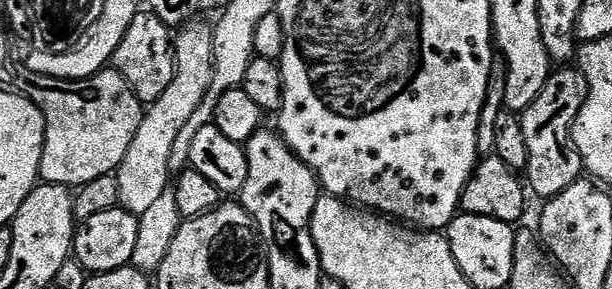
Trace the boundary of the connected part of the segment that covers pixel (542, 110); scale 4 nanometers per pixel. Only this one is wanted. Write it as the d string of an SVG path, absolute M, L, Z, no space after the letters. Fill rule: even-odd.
M561 66L550 75L547 86L531 102L531 106L521 116L523 138L527 138L528 187L537 196L552 198L558 196L567 186L582 179L581 155L573 141L573 123L579 110L585 104L585 76L576 66ZM561 68L561 69L560 69ZM533 187L533 188L532 188Z

